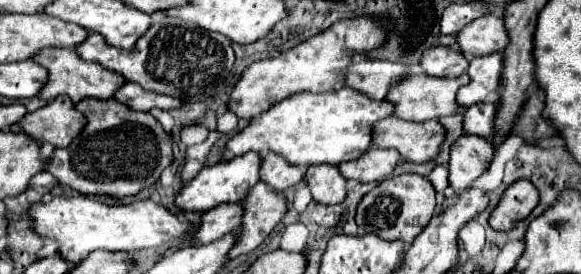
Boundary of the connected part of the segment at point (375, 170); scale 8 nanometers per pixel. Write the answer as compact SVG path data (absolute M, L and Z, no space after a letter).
M373 147L371 151L367 151L367 155L361 155L355 161L341 163L339 171L345 179L357 179L361 183L373 183L373 181L381 181L387 175L391 175L393 169L397 167L399 159L401 159L399 151Z

